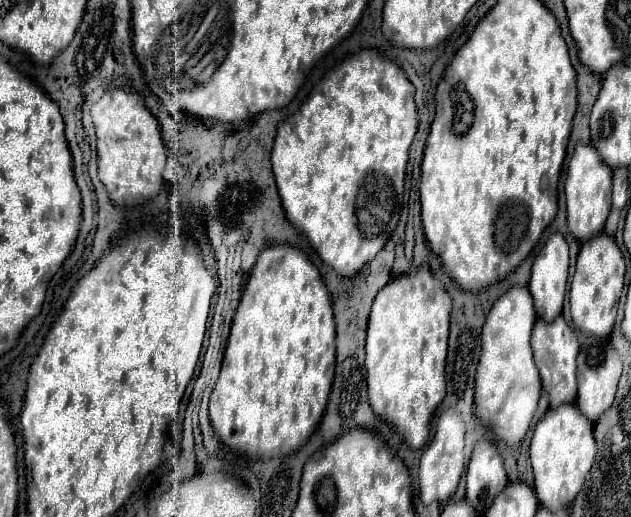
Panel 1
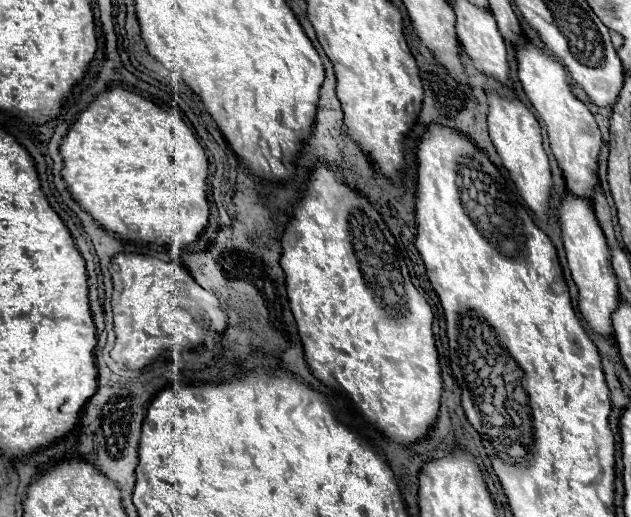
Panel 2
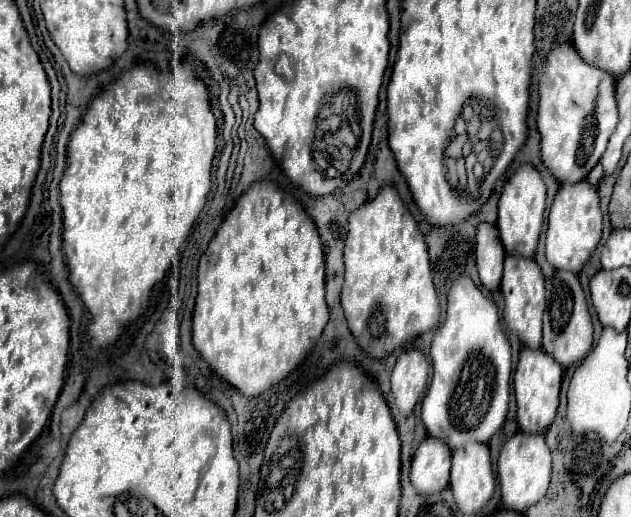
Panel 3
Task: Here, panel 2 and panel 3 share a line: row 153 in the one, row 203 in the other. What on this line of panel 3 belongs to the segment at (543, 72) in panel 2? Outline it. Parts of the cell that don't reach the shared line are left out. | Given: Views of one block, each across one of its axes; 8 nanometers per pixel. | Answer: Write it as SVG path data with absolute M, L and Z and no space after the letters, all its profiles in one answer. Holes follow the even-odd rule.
M582 180L578 184L562 182L548 214L546 260L554 268L580 272L584 262L590 258L590 254L598 246L600 236L602 236L602 210L600 210L598 192L594 190L594 186L588 180Z

